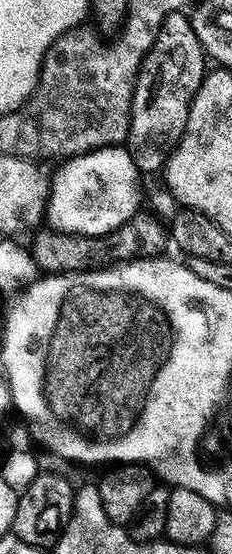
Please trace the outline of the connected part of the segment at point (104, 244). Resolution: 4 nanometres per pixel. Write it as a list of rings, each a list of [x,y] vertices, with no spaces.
[[[145,211],[138,212],[123,227],[111,231],[102,237],[88,237],[74,233],[59,233],[45,227],[32,234],[31,252],[34,263],[42,274],[85,273],[93,270],[107,269],[115,265],[129,265],[133,261],[160,258],[166,251],[167,231],[161,227],[162,222],[156,216],[148,217]]]

